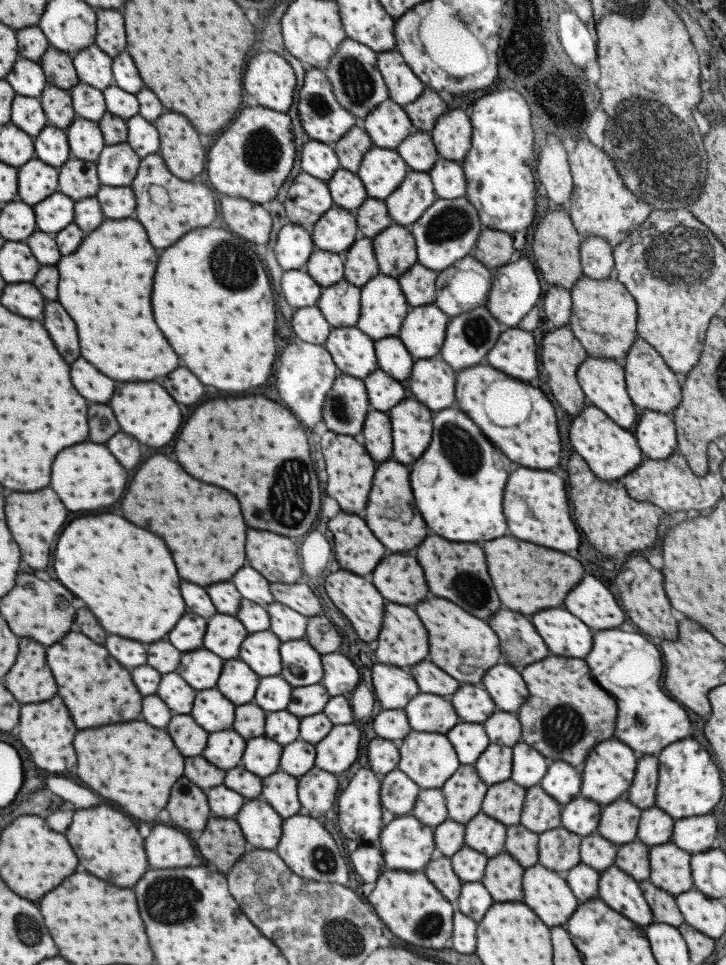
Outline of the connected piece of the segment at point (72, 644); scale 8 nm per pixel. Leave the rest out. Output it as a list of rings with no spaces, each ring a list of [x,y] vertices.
[[[67,632],[57,644],[51,644],[45,652],[47,664],[57,684],[57,696],[67,706],[77,730],[113,722],[127,722],[139,716],[141,696],[135,690],[129,672],[121,668],[105,652],[103,646],[93,644],[83,634]]]

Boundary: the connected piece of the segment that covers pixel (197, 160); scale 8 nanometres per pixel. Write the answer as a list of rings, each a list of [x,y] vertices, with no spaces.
[[[167,112],[152,124],[158,132],[159,155],[169,172],[181,180],[191,180],[197,176],[205,164],[205,150],[187,118]]]

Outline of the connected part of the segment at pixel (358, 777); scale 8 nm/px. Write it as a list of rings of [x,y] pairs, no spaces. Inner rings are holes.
[[[366,768],[353,774],[347,786],[337,796],[337,820],[339,830],[357,844],[371,844],[377,840],[381,830],[381,810],[379,810],[380,777]]]

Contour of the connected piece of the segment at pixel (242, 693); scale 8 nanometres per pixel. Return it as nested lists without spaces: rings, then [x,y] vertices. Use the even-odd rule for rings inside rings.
[[[239,658],[223,661],[223,668],[218,676],[217,690],[234,707],[252,703],[259,677]]]

